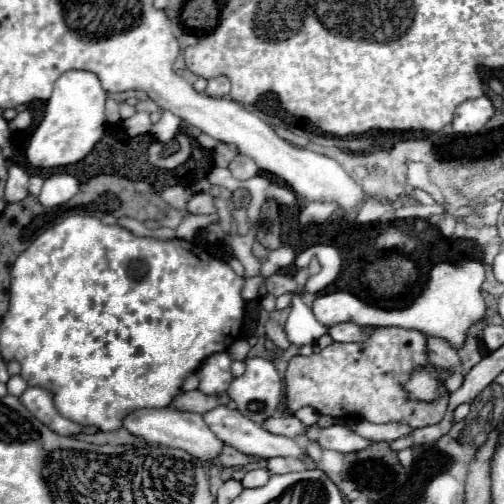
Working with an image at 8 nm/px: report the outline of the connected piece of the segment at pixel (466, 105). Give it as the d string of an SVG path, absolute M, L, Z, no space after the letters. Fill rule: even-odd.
M486 96L462 102L454 112L452 128L456 134L480 134L494 116L494 106Z

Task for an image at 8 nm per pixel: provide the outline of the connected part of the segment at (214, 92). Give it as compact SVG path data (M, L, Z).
M226 76L208 80L208 86L206 86L206 94L208 94L208 96L222 98L222 96L228 96L228 92L230 92L230 80L228 80Z

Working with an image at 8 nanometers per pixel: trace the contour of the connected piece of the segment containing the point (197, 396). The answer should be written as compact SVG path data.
M192 390L192 392L180 392L178 396L174 396L172 406L176 410L182 412L196 412L196 414L204 414L220 404L228 402L228 394L218 394L218 396L206 396L200 390Z

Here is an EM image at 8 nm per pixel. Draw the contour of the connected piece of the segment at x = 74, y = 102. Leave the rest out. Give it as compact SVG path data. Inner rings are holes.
M84 70L64 72L54 84L52 98L45 101L44 120L32 134L26 150L28 162L38 168L56 168L80 162L104 134L104 102L106 92L100 86L98 76Z

